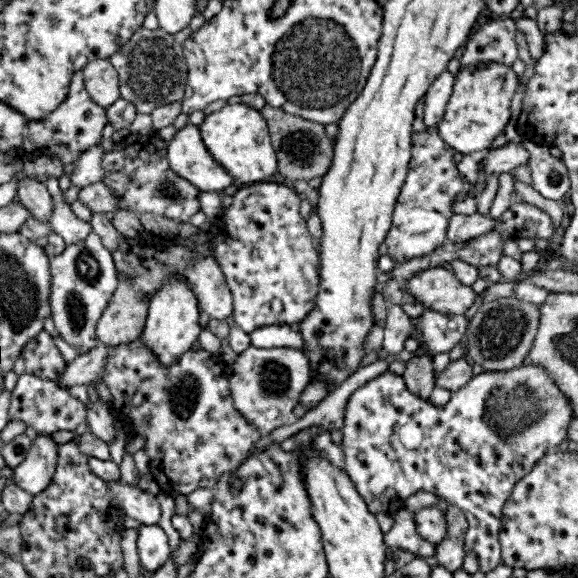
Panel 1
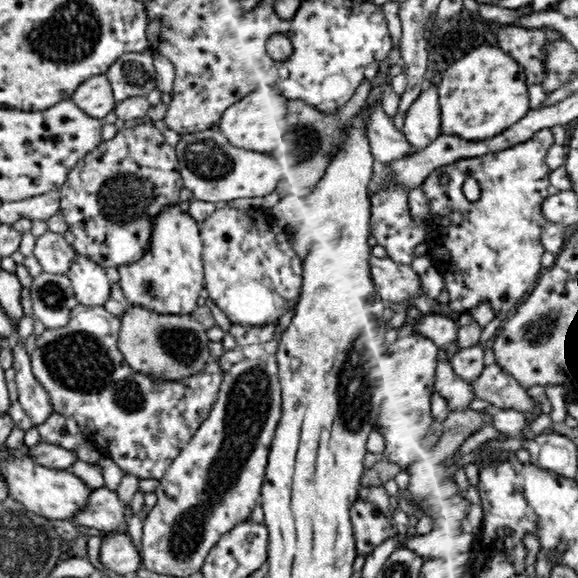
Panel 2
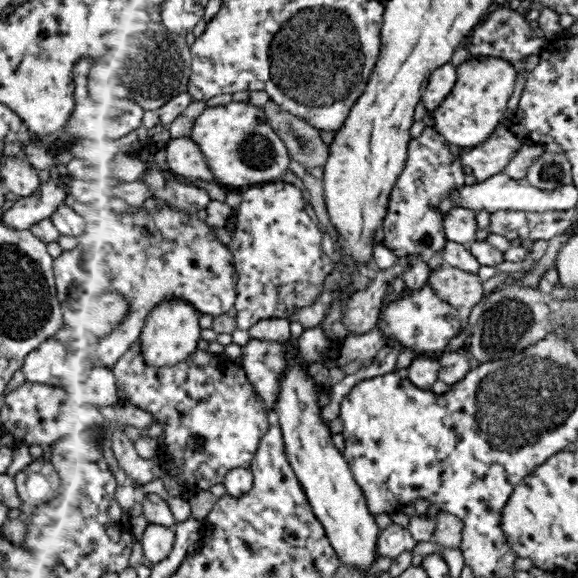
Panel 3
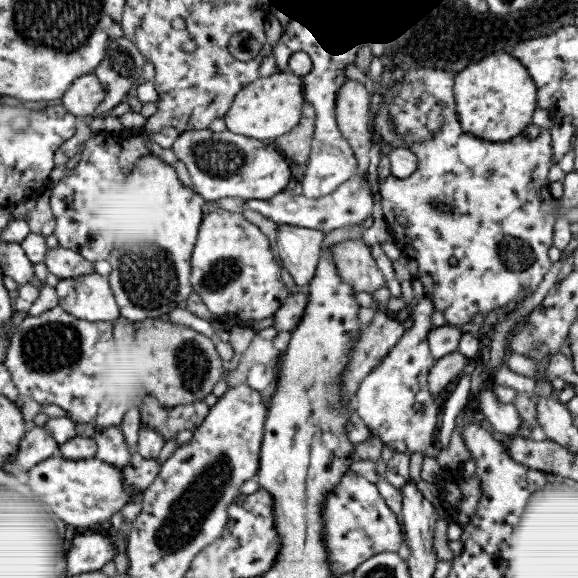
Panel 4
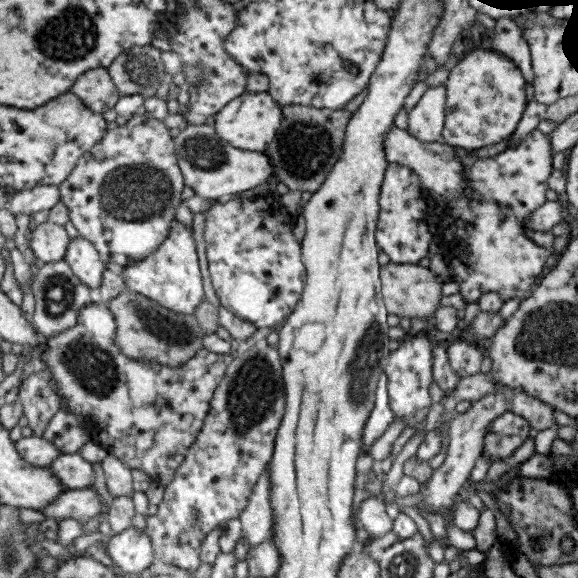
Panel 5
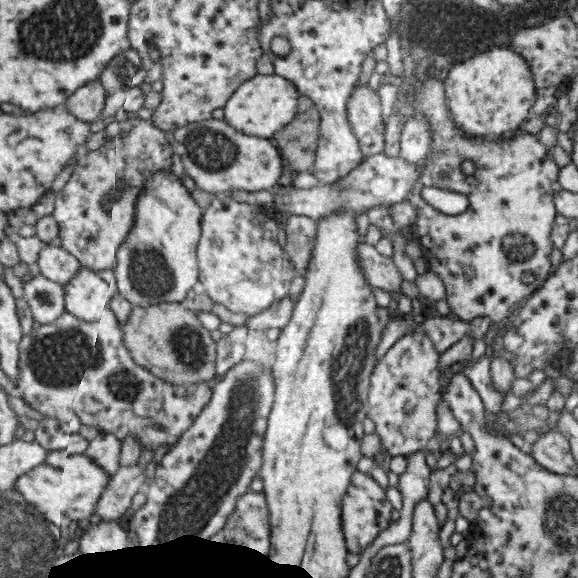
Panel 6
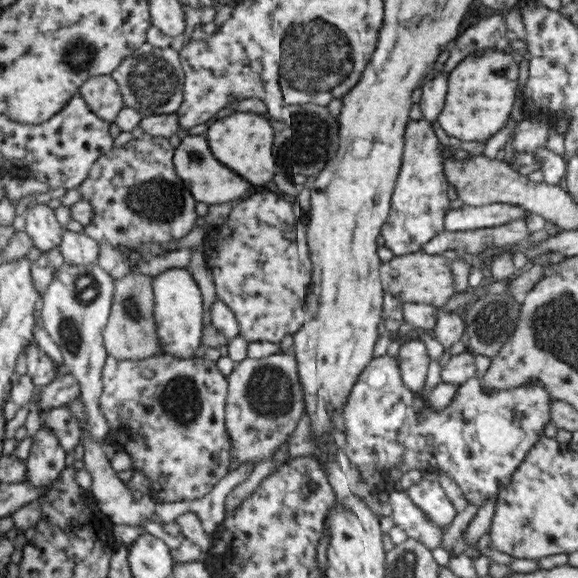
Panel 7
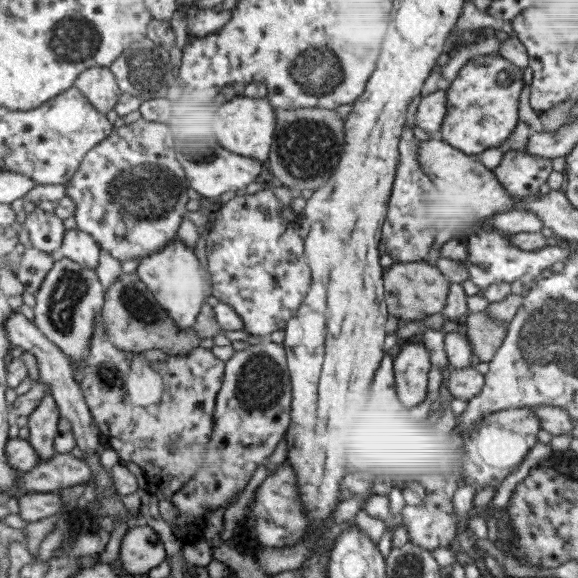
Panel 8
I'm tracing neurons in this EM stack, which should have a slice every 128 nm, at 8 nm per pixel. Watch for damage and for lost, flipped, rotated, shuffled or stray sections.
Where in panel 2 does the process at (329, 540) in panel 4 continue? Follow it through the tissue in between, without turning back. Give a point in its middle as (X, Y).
(369, 527)

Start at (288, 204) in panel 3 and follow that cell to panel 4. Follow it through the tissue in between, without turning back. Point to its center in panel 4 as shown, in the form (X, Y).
(232, 267)

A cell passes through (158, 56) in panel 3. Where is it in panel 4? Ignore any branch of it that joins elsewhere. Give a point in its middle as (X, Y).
(122, 67)

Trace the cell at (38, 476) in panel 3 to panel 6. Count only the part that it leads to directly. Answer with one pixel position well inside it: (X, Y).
(0, 306)

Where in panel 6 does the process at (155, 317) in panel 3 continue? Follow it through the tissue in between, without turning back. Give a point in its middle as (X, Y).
(157, 264)

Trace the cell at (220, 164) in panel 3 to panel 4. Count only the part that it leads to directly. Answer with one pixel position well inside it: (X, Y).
(270, 107)

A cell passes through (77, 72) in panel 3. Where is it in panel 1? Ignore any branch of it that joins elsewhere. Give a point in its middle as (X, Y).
(77, 126)

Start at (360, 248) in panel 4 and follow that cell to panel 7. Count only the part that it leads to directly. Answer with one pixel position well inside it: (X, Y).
(418, 277)

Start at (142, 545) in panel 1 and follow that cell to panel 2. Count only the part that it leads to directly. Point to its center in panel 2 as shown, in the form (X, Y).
(117, 552)

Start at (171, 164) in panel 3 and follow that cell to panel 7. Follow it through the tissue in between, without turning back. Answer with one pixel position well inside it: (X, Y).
(211, 184)

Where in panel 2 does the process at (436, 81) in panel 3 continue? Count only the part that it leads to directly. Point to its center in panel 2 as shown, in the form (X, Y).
(423, 122)

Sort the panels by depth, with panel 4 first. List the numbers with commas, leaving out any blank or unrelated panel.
4, 6, 2, 5, 8, 7, 1, 3

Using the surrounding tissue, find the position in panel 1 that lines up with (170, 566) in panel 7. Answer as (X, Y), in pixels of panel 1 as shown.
(168, 555)

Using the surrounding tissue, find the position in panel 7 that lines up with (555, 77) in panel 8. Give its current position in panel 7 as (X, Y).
(553, 66)

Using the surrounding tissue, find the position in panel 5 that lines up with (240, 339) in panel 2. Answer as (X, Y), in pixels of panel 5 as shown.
(239, 335)

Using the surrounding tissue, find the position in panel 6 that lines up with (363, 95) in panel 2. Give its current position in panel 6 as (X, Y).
(365, 92)

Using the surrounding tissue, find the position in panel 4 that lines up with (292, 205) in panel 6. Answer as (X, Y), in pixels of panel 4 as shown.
(291, 212)

